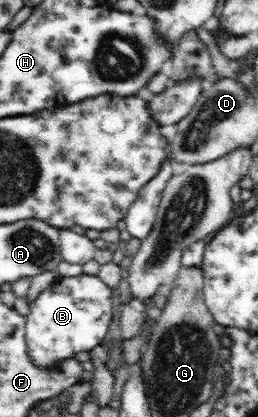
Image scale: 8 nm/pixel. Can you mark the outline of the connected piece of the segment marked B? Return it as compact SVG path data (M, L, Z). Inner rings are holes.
M79 275L76 277L60 277L48 289L44 290L30 303L30 314L26 316L26 343L29 358L36 367L47 370L60 360L75 357L79 352L92 351L104 340L109 328L114 325L112 310L112 289L98 276Z

